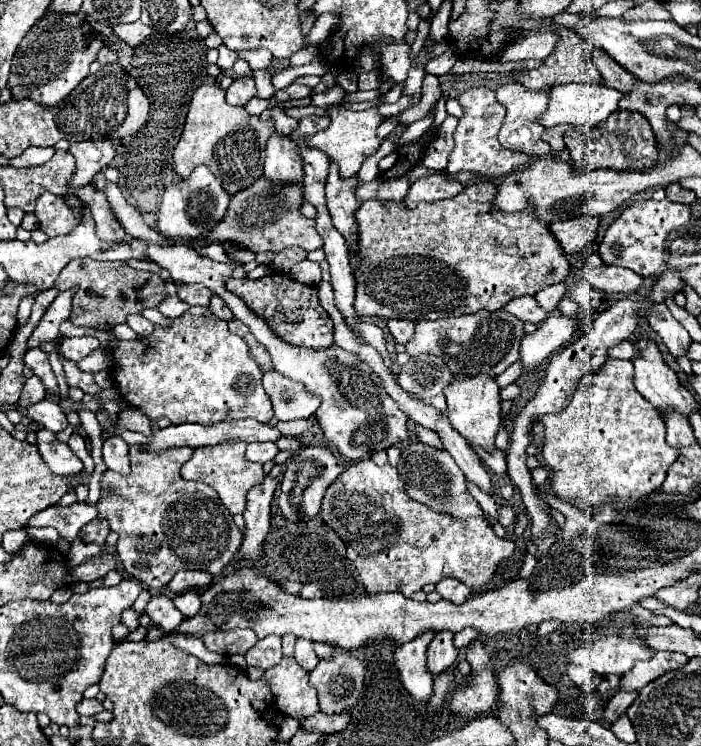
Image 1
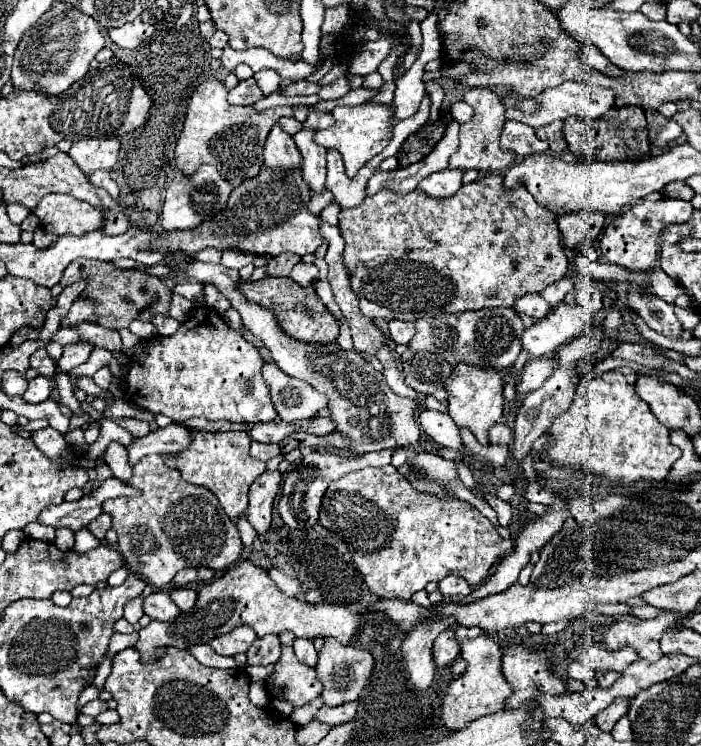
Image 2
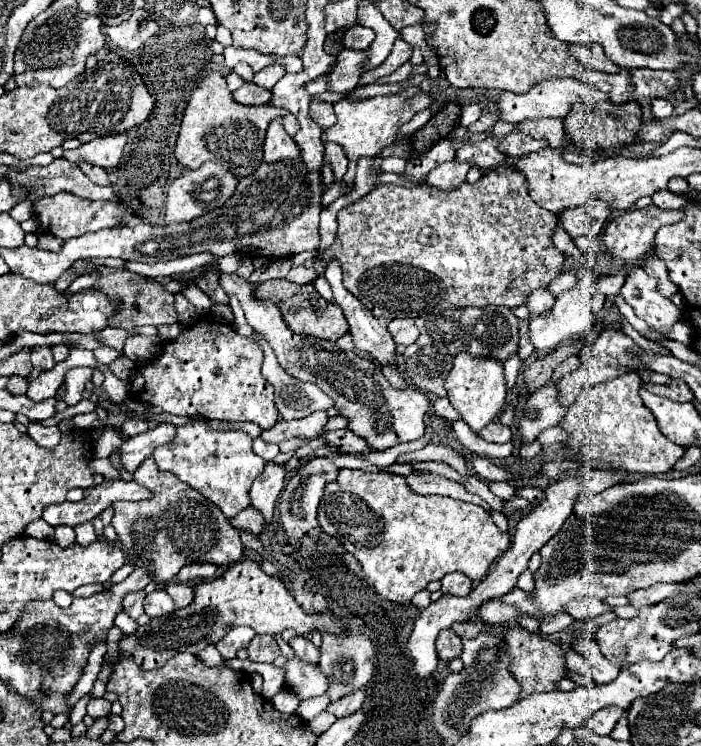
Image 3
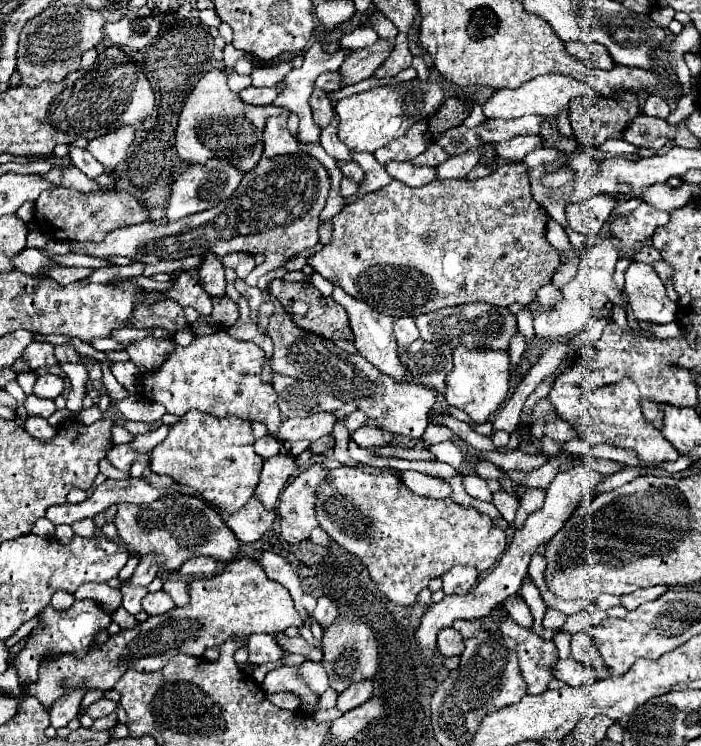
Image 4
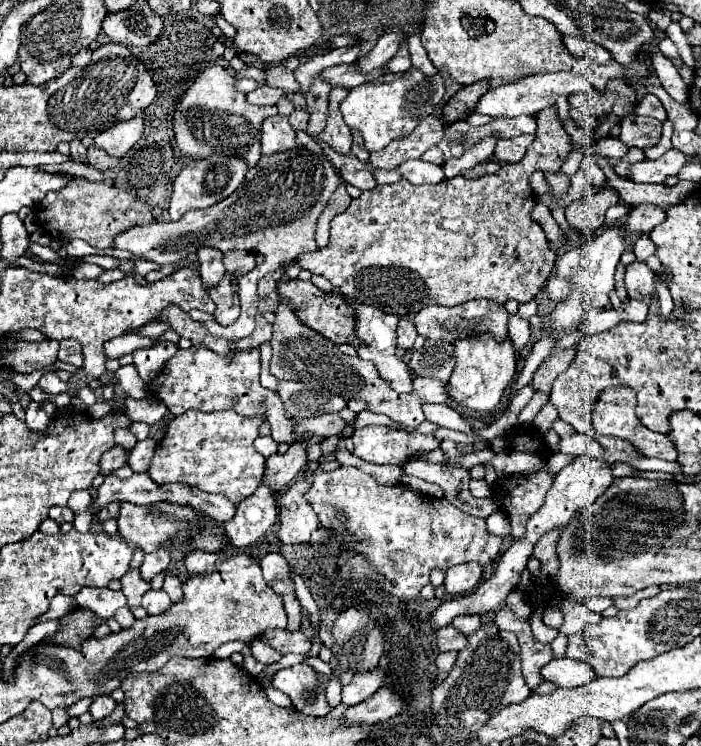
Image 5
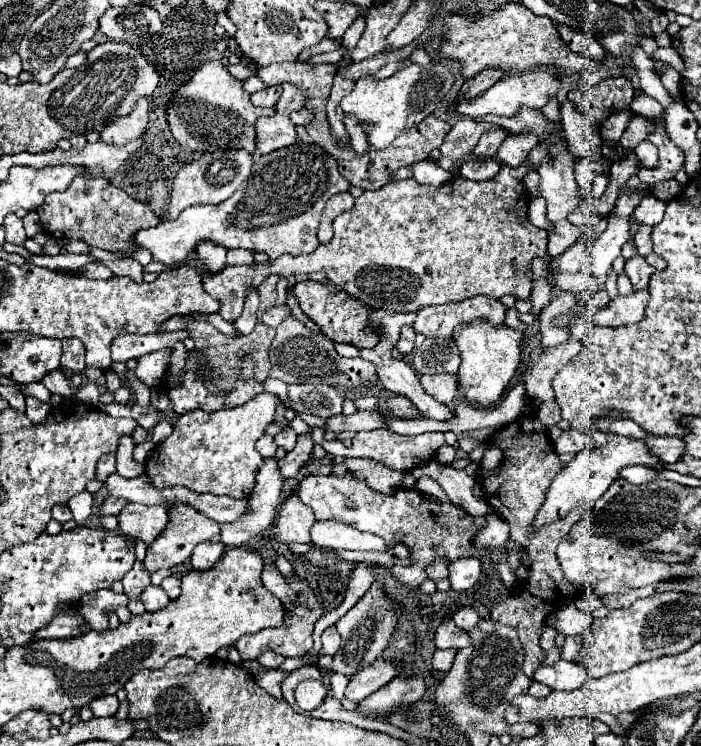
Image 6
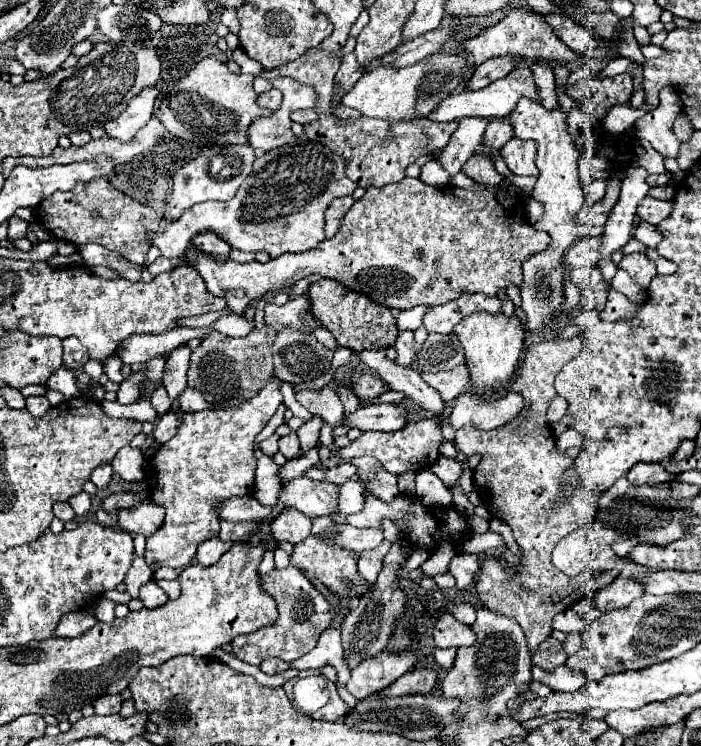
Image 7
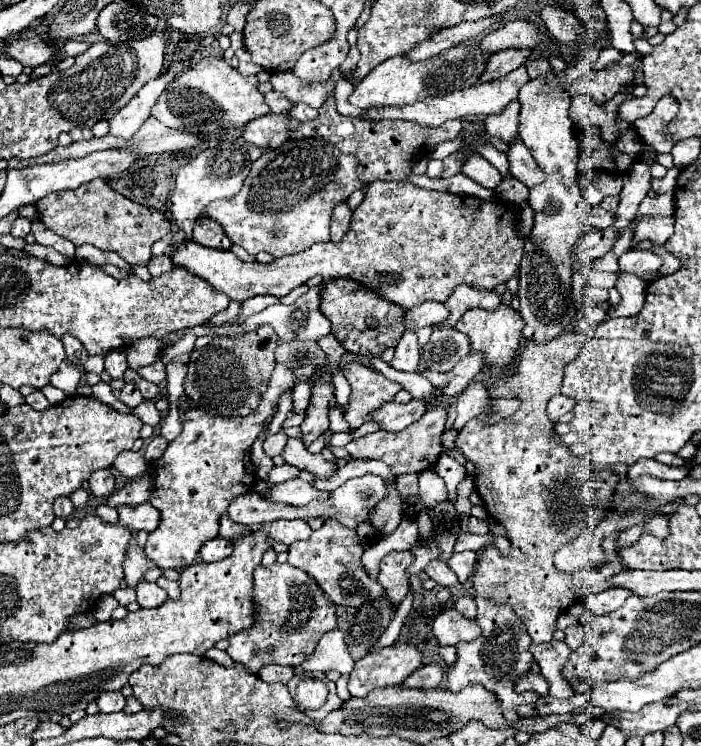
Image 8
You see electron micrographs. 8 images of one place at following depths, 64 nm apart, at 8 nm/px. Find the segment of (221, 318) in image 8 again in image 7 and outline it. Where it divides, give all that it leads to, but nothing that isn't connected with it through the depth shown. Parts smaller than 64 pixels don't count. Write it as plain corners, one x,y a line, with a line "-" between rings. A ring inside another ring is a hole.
225,308
221,311
210,312
208,314
204,314
200,316
191,316
180,320
179,326
189,327
189,328
208,327
211,325
211,323
214,323
221,316
225,316
229,314
231,314
231,312
227,308

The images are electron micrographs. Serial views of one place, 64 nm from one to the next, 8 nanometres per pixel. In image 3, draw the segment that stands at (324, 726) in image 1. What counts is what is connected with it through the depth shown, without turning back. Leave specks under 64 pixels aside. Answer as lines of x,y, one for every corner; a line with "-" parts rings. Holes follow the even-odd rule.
360,688
360,690
356,690
356,692
352,692
352,694
348,694
348,696
340,698
340,700
336,700
336,702
332,702
332,704
328,706
328,710
330,710
332,714
336,714
336,718
344,718
344,716
356,712
356,710
364,704
364,700
366,700
366,690

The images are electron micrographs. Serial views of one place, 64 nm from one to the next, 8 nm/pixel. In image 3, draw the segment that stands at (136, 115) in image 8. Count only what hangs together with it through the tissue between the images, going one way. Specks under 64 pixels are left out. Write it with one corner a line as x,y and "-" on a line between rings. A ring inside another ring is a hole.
126,134
96,138
96,140
86,142
78,150
64,150
64,158
72,160
72,162
88,160
88,162
98,164
102,168
112,168
112,166
116,166
120,162
126,142
128,142

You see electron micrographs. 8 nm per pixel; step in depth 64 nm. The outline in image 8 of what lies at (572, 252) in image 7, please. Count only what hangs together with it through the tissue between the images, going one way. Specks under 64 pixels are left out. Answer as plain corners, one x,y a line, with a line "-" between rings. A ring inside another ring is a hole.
612,226
606,230
598,230
598,232
588,234
578,242
578,246
574,250
574,260
578,264
590,266
596,262
596,258
600,258
612,250
614,240
616,240
616,228
612,228

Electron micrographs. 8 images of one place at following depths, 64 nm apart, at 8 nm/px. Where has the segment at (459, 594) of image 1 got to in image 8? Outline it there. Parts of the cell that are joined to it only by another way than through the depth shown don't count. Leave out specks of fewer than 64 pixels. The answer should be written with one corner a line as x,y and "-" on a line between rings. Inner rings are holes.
460,552
448,560
448,566
456,572
460,582
466,582
472,576
474,564
476,564
476,552

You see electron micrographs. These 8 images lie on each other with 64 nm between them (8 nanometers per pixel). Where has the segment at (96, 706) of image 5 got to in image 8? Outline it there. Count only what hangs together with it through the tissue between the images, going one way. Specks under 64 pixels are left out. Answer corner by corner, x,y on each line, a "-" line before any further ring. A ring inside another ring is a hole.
106,692
106,694
98,696
96,704
100,706
100,712
104,712
104,714
120,712
126,706
126,698
122,696
122,692

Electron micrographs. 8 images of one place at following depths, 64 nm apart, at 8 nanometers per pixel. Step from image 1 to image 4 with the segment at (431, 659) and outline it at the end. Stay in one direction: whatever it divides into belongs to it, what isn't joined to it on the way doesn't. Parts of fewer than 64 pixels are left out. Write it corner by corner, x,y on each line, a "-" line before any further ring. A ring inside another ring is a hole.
454,628
438,632
438,650
442,656
460,656
464,650
464,638

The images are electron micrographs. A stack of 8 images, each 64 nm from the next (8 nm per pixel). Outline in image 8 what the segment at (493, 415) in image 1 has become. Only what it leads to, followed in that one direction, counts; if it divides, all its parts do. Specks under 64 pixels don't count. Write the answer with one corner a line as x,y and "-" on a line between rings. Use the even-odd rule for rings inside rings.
500,304
500,308
496,308
496,310
482,310
482,308
468,310
458,320
456,328
460,332
464,332
472,340
472,350
474,352
482,352
484,354
488,368
496,368
496,370
502,368
504,370
512,362
512,356
516,354
516,350
520,348
524,320
512,306

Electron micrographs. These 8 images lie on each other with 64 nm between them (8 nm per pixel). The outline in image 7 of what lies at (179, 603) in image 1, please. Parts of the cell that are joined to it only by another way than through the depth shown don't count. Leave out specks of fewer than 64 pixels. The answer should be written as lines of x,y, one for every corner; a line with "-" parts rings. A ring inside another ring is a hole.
158,580
158,586
168,594
168,598
178,598
180,596
178,580

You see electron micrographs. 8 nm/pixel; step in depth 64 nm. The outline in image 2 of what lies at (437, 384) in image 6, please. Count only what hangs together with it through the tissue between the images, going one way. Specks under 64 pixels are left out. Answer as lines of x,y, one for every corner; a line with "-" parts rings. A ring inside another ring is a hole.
182,252
168,256
166,262
174,266
174,274
178,278
192,278
202,284
204,282
214,284
232,302
232,308
240,312
242,324
250,328
258,338
264,340
266,348
270,350
274,362
278,364
282,372
312,384
316,390
320,390
322,394
330,398
328,408
332,412
332,420
336,422
336,430
352,438
354,454
364,454
370,450
384,450
384,448
400,448
400,446
408,448
420,440
422,430
420,430
420,424
416,424
416,412
420,412
422,404
418,400
394,394
390,386
386,384
382,372
372,368
372,364
368,364
358,352
346,352
336,342
308,344
302,340
294,340
292,336
282,332
276,316
268,312
268,308
252,304
238,290
242,282
238,276
238,270
228,270
222,264
206,264
198,260
188,260
188,256

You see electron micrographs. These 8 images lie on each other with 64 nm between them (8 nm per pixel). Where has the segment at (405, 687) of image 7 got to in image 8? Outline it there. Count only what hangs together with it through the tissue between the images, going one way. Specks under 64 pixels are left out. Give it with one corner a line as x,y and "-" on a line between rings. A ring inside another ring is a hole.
428,664
412,672
402,686
406,688
436,688
444,680
444,670
440,664

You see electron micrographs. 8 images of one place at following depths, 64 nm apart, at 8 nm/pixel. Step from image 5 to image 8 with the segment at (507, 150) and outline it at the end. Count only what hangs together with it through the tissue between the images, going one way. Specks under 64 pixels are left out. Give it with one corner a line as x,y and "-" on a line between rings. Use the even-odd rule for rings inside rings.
520,140
510,144
510,150
506,156
510,162
510,174
514,178
518,178
522,184
526,184
528,188
534,188
544,182
544,172
540,170
540,166
532,158
530,150

